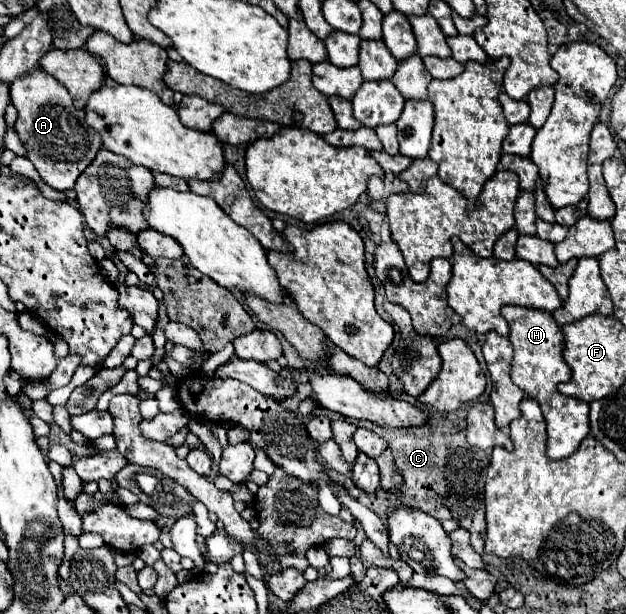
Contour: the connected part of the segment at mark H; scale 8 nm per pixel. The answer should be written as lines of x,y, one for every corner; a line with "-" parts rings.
504,307
502,317
510,325
510,343
514,347
514,361
512,361
512,381
520,385
520,389
536,399
542,407
546,425
548,425
548,445
546,455
548,459
564,459
572,455
582,439
588,435
588,403
580,399
566,397
558,391
558,383
570,379
570,369
562,359
562,333
560,327
554,323
552,315
546,311
526,309
526,307

